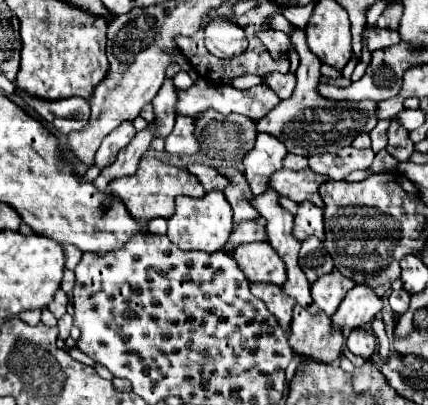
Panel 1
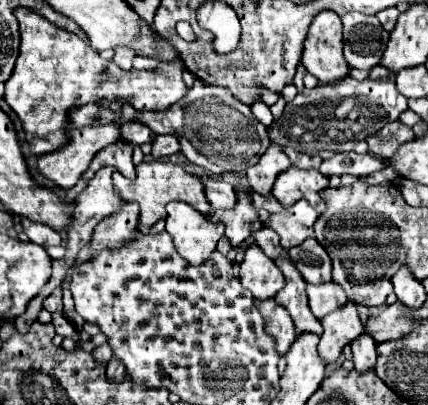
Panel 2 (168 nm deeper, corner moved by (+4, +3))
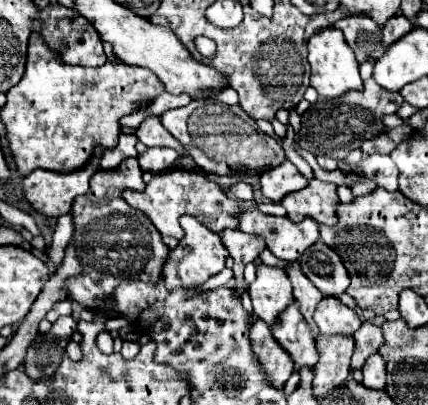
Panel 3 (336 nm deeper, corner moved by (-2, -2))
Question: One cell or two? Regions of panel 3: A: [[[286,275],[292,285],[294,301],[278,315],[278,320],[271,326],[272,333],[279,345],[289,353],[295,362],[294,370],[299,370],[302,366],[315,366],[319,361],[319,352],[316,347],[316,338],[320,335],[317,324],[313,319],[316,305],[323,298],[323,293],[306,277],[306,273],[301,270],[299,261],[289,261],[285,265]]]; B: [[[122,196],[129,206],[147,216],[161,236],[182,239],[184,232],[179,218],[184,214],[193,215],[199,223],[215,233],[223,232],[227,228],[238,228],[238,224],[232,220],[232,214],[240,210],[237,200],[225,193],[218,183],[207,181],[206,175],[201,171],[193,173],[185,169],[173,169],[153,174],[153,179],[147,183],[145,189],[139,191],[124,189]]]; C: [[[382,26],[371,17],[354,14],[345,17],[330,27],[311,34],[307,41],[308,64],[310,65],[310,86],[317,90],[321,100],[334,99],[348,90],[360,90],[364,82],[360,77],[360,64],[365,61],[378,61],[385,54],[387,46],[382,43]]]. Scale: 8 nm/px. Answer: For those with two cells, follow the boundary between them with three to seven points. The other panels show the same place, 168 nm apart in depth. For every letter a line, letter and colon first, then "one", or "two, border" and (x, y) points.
A: two, border (294, 300), (298, 301), (299, 311), (308, 322), (312, 333), (316, 337)
B: one
C: two, border (332, 26), (335, 26), (342, 32), (344, 41), (359, 64)

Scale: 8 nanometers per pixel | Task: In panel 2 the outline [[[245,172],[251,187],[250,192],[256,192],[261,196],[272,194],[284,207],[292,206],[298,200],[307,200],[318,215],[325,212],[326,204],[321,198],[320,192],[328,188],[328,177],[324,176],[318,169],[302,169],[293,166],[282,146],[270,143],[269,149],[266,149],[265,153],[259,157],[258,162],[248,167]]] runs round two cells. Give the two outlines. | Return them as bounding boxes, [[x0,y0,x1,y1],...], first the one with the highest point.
[[245,143,293,196],[271,166,329,215]]

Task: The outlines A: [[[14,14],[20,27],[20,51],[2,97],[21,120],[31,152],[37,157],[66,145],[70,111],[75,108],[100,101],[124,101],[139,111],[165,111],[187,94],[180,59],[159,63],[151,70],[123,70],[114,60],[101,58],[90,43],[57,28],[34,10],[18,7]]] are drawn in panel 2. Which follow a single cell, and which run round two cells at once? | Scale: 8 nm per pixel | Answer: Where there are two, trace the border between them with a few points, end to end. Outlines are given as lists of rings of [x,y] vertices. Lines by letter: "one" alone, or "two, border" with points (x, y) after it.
A: one

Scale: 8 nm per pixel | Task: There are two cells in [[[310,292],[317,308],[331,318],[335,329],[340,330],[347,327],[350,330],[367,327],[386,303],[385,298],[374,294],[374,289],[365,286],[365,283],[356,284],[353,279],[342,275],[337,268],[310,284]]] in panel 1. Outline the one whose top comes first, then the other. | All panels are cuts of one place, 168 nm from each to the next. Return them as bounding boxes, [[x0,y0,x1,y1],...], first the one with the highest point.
[[310,268,355,318],[331,283,386,330]]

